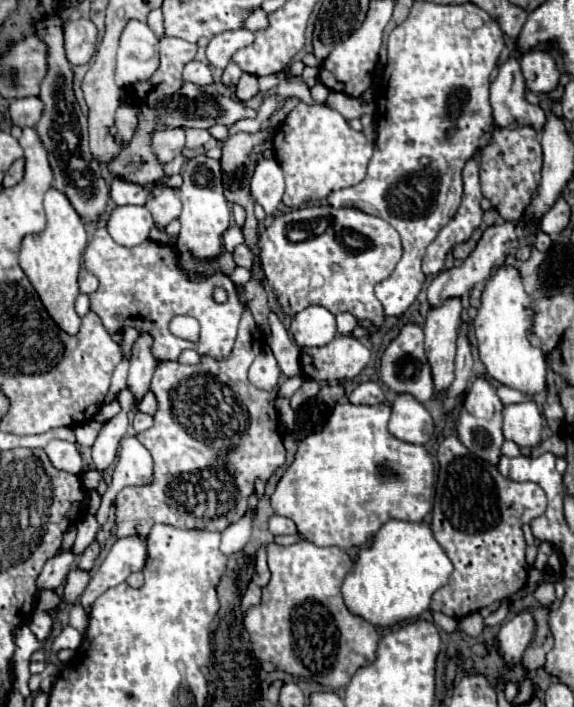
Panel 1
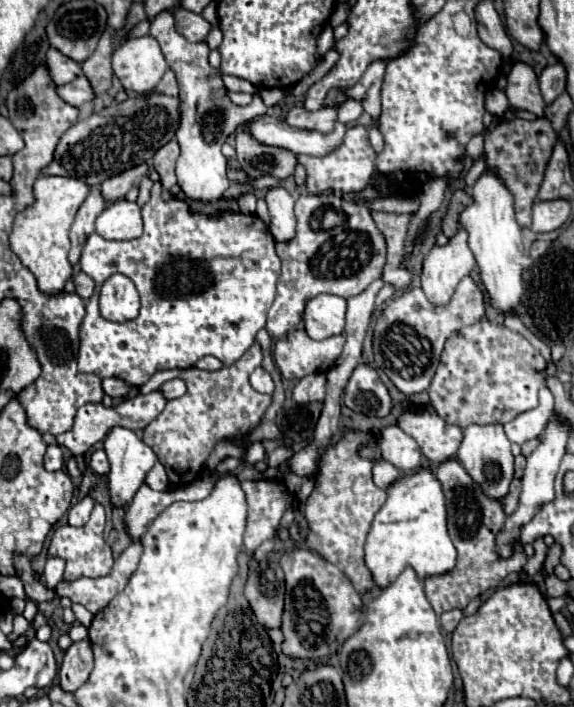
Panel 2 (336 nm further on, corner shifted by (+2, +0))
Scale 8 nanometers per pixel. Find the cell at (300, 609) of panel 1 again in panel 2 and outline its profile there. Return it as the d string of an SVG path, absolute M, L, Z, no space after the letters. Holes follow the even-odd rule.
M293 549L281 555L279 565L285 573L285 609L281 631L285 641L281 651L293 659L321 661L337 653L345 639L361 627L361 597L345 573L311 549Z

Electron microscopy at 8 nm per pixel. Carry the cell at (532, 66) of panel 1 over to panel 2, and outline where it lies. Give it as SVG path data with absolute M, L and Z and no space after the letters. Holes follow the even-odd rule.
M517 61L507 77L507 89L505 95L509 97L509 103L517 109L525 109L535 113L537 117L543 117L545 103L539 91L539 81L531 65Z

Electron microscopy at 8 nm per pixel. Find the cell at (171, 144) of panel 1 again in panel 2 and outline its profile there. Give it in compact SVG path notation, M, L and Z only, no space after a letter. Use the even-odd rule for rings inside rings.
M141 163L141 165L135 165L115 177L109 177L107 181L101 183L101 191L103 191L103 197L107 197L107 201L117 201L117 199L123 199L125 193L139 185L141 179L147 175L147 163Z

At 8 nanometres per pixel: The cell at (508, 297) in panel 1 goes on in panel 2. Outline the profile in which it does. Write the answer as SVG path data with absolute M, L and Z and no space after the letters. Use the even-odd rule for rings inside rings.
M485 171L475 187L473 187L473 205L469 205L459 219L461 227L469 233L469 247L475 255L475 261L479 265L479 275L481 275L481 285L487 293L487 301L493 309L501 311L503 315L515 315L515 309L519 307L519 301L523 297L523 265L521 257L525 255L523 241L521 241L521 227L515 221L515 211L513 211L513 197L509 189L499 181L491 171Z

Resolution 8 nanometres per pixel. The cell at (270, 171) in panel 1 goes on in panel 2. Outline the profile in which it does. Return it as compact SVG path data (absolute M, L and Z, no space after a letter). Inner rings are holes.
M271 187L265 195L265 203L271 215L271 233L275 241L289 241L295 235L295 215L293 197L283 187Z

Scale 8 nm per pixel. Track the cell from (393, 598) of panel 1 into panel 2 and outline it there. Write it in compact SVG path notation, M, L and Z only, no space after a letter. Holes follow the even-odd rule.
M423 469L417 475L411 477L401 477L399 481L395 481L395 485L391 485L387 489L387 501L385 505L377 511L373 525L369 529L367 541L365 541L365 565L371 571L373 583L379 589L385 589L387 585L391 585L407 567L411 567L419 581L425 581L429 577L437 577L437 575L445 575L455 567L457 561L457 549L453 547L449 535L447 535L447 513L445 513L445 497L441 491L439 481L435 479L433 471Z

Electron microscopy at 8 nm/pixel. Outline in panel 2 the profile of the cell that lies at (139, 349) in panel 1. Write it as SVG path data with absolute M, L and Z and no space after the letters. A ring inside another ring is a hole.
M125 427L111 429L111 433L105 439L105 453L107 453L109 463L111 463L111 471L107 475L109 477L111 503L113 505L125 505L133 499L137 489L143 485L143 479L145 479L147 471L155 465L157 457L155 457L151 447L147 447L131 429L125 429Z

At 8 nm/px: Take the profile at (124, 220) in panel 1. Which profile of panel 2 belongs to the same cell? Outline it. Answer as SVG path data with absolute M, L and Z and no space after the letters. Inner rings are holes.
M119 199L107 205L97 217L97 233L109 241L131 241L143 235L141 209L137 203Z

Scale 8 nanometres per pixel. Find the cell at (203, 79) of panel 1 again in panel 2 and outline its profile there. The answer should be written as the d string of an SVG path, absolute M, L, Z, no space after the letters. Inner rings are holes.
M167 69L167 73L163 75L163 79L157 85L157 93L165 93L165 95L179 95L179 85L177 85L177 77L171 69Z

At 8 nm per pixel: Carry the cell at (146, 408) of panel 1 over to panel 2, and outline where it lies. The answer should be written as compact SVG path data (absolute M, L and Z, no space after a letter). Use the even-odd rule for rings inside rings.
M173 379L173 381L167 381L167 383L163 383L159 391L163 393L163 397L165 397L167 401L171 401L171 399L179 399L179 397L183 397L187 389L185 389L185 383L183 383L183 381L179 381L179 379Z

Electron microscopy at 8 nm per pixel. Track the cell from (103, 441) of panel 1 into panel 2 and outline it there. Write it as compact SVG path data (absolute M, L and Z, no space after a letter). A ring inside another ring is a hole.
M97 449L93 451L91 455L91 469L99 475L107 475L109 473L109 461L107 461L107 455L103 449Z

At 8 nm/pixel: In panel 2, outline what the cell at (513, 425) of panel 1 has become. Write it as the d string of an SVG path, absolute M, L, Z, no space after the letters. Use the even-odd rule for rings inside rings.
M543 387L539 391L539 405L505 423L505 435L509 437L509 441L519 445L529 439L535 439L545 429L545 423L551 419L553 411L553 395L547 387Z

